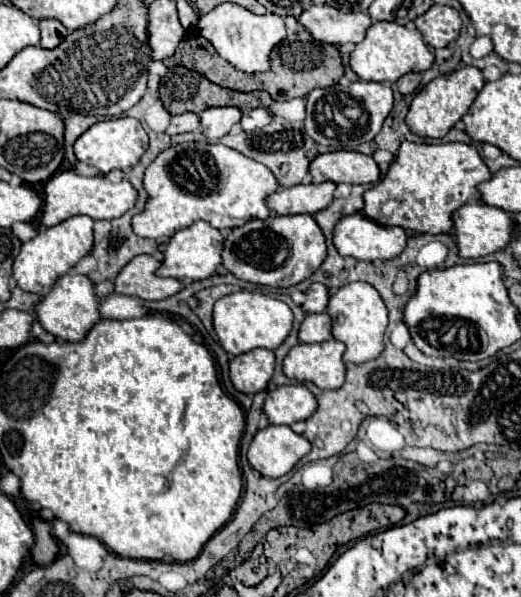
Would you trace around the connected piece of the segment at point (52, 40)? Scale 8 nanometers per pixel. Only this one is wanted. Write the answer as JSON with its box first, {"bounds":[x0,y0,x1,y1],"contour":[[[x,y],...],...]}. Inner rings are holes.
{"bounds":[39,19,69,49],"contour":[[[41,19],[39,29],[41,29],[39,47],[45,47],[45,49],[57,47],[61,43],[61,39],[69,33],[57,19]]]}

